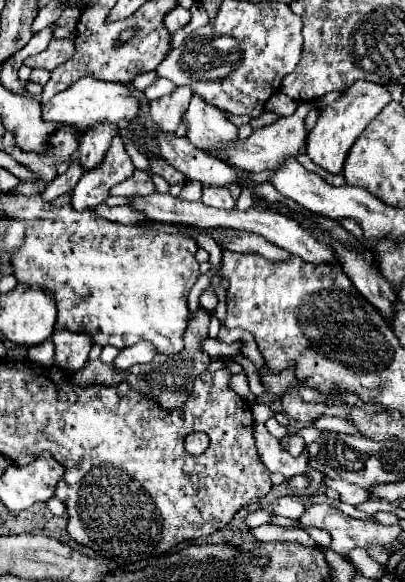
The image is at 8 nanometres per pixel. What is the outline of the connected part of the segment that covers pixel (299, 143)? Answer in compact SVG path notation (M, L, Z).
M300 102L296 114L292 114L288 118L278 118L274 124L254 130L248 140L238 140L236 144L228 146L226 154L228 154L230 164L234 164L242 170L248 170L248 172L264 172L264 170L276 170L286 160L296 158L298 154L304 154L306 152L306 138L308 138L304 118L310 112L310 108L314 108L314 102Z

